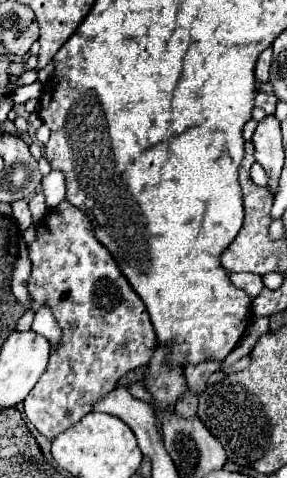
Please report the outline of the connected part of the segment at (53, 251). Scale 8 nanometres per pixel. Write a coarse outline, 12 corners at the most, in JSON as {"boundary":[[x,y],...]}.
{"boundary":[[62,201],[28,245],[62,329],[24,399],[42,435],[148,365],[142,299]]}

